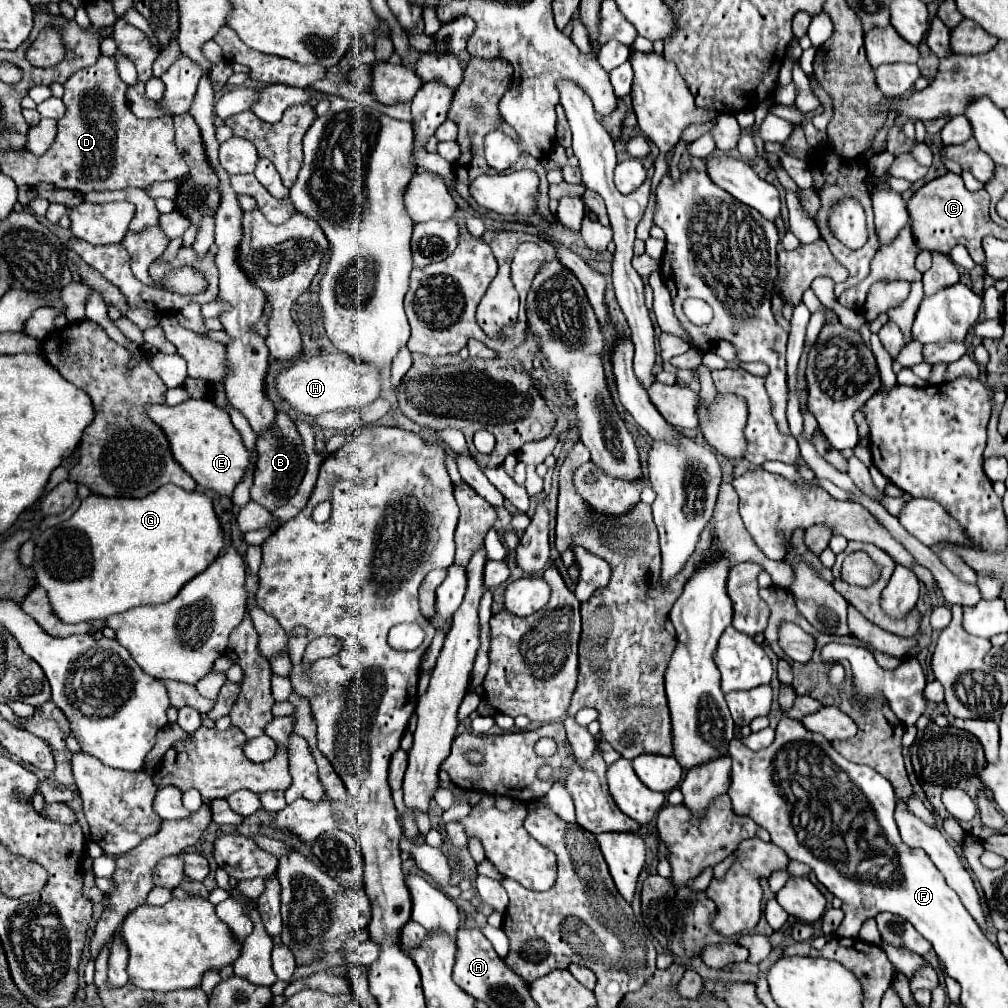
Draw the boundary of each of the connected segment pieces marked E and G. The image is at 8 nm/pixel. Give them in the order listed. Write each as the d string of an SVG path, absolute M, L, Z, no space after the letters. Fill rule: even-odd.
M190 399L176 407L146 407L146 413L164 429L170 439L174 459L198 485L232 497L234 487L244 479L248 471L248 463L252 465L252 451L244 447L242 435L236 431L226 411L218 409L208 399Z
M166 485L144 499L86 497L72 519L62 523L62 527L50 527L36 537L32 567L38 585L48 591L54 613L64 623L80 623L108 619L110 615L124 613L136 605L160 605L174 599L174 595L178 595L190 579L200 575L200 571L206 569L222 549L224 533L214 513L212 499L198 491Z

